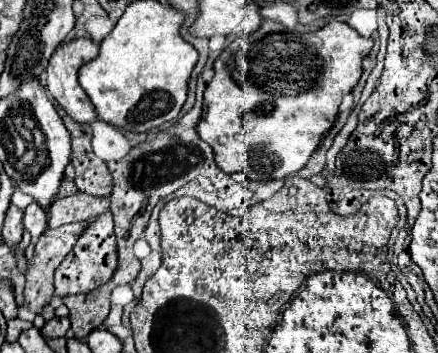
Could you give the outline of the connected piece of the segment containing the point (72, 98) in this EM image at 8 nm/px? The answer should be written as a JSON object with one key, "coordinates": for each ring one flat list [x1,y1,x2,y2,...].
{"coordinates":[[89,39,67,41,57,47,57,51,53,53,47,65,47,91,53,95,53,99,65,109,65,113,73,121,79,121,83,125,91,125,93,121,97,121,97,113,95,113,95,107,91,105,91,99,87,97,87,93,83,91,83,87,77,81,77,71,83,67,83,63,87,65,89,61,93,61,97,57,97,51,99,47]]}

